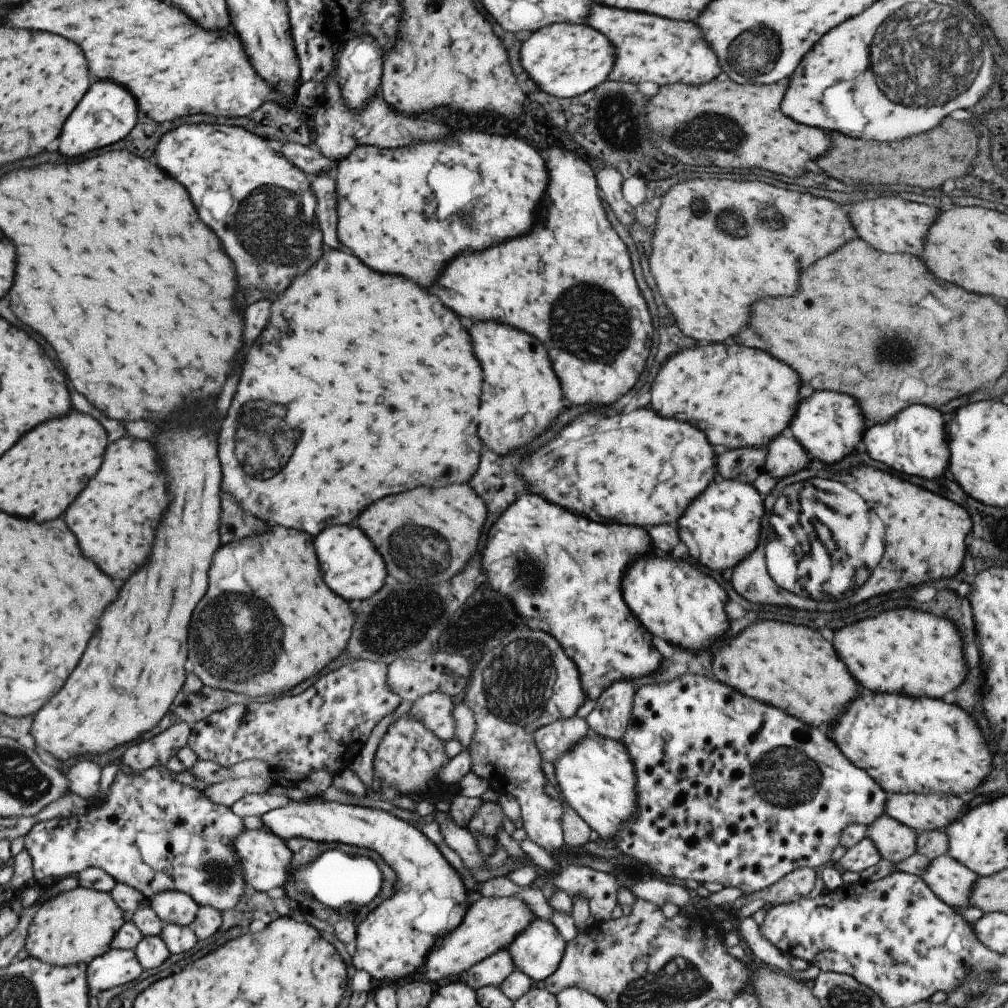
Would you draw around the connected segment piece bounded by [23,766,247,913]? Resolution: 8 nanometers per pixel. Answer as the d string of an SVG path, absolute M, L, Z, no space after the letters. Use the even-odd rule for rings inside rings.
M154 766L147 770L134 772L134 774L124 774L122 771L117 771L113 778L113 782L107 789L105 798L102 797L101 804L96 801L96 804L87 810L85 814L79 814L78 816L69 816L69 818L52 818L45 821L36 822L31 826L31 830L23 837L24 851L30 856L33 878L36 880L44 880L43 878L54 878L55 880L63 876L77 875L85 868L99 868L103 870L105 874L109 874L116 883L125 884L131 888L135 888L137 892L142 893L145 899L150 899L158 892L163 891L179 891L190 896L198 906L210 906L220 913L225 910L231 910L235 904L239 904L239 898L245 894L245 886L247 882L243 880L243 872L241 872L241 866L239 866L239 858L233 850L233 840L235 836L245 830L243 827L243 820L237 818L230 808L225 806L217 806L213 802L207 800L207 796L203 796L203 792L191 788L191 786L183 785L180 781L175 782L171 771L165 766Z

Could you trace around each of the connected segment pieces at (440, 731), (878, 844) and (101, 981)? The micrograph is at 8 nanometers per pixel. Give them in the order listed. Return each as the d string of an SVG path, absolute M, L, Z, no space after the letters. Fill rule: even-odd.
M429 692L414 700L411 709L406 714L414 716L437 738L443 741L451 740L455 734L455 722L451 716L455 701L456 699L443 692Z
M879 816L868 826L869 840L883 860L897 864L915 854L916 833L890 816Z
M109 949L86 964L86 982L90 993L98 993L137 980L143 972L132 950Z

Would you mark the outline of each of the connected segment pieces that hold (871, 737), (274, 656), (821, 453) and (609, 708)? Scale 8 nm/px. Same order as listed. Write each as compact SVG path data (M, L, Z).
M857 694L827 736L853 766L865 770L886 794L959 794L985 781L991 752L975 722L957 706L901 694Z
M273 525L261 534L217 548L207 572L209 588L197 602L189 622L191 632L187 632L187 664L193 664L193 674L205 686L252 698L279 697L323 670L343 650L353 624L353 612L345 600L329 592L321 582L313 539L298 529Z
M819 390L819 392L813 392L809 398L799 400L795 414L789 422L788 433L811 458L817 458L829 464L829 462L839 462L841 458L847 458L855 450L866 429L863 422L865 420L863 420L861 408L855 406L855 402L849 400L849 396Z
M626 680L613 682L596 698L595 708L584 720L592 734L621 743L633 706L633 686Z

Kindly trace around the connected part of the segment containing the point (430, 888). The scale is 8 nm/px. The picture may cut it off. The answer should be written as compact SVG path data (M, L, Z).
M317 800L307 802L307 804L300 801L289 801L283 808L274 808L267 814L263 814L260 819L263 823L262 828L273 832L275 836L279 836L284 841L293 837L301 837L324 844L337 842L337 844L375 850L381 856L381 860L395 872L393 894L387 900L379 902L356 926L352 964L355 969L365 970L374 983L379 980L397 981L402 978L416 977L423 966L427 952L433 948L435 940L453 932L469 908L468 890L465 888L461 876L445 861L437 847L410 823L395 818L386 811L340 804L337 801Z

